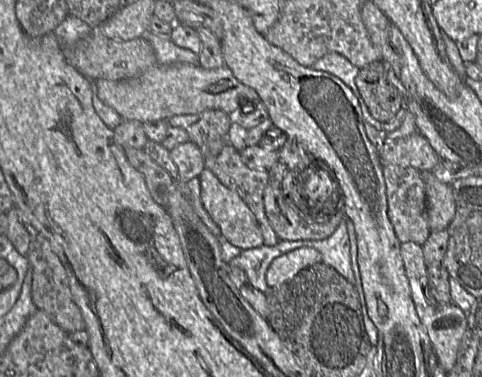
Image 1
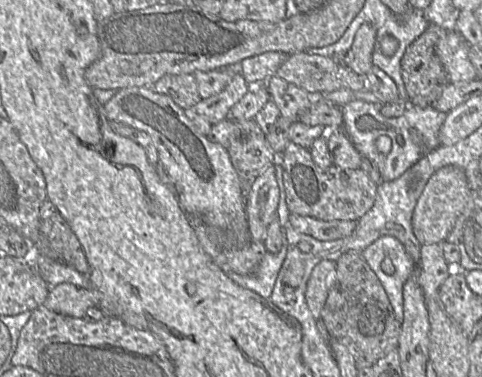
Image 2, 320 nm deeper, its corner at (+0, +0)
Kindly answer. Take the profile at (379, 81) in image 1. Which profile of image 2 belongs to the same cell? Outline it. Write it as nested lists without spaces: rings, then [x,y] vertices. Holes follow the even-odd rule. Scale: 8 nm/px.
[[[430,24],[427,30],[406,49],[401,59],[401,75],[404,82],[407,103],[411,106],[427,108],[433,106],[443,90],[450,84],[448,73],[436,54],[436,45],[446,31],[438,25]]]

